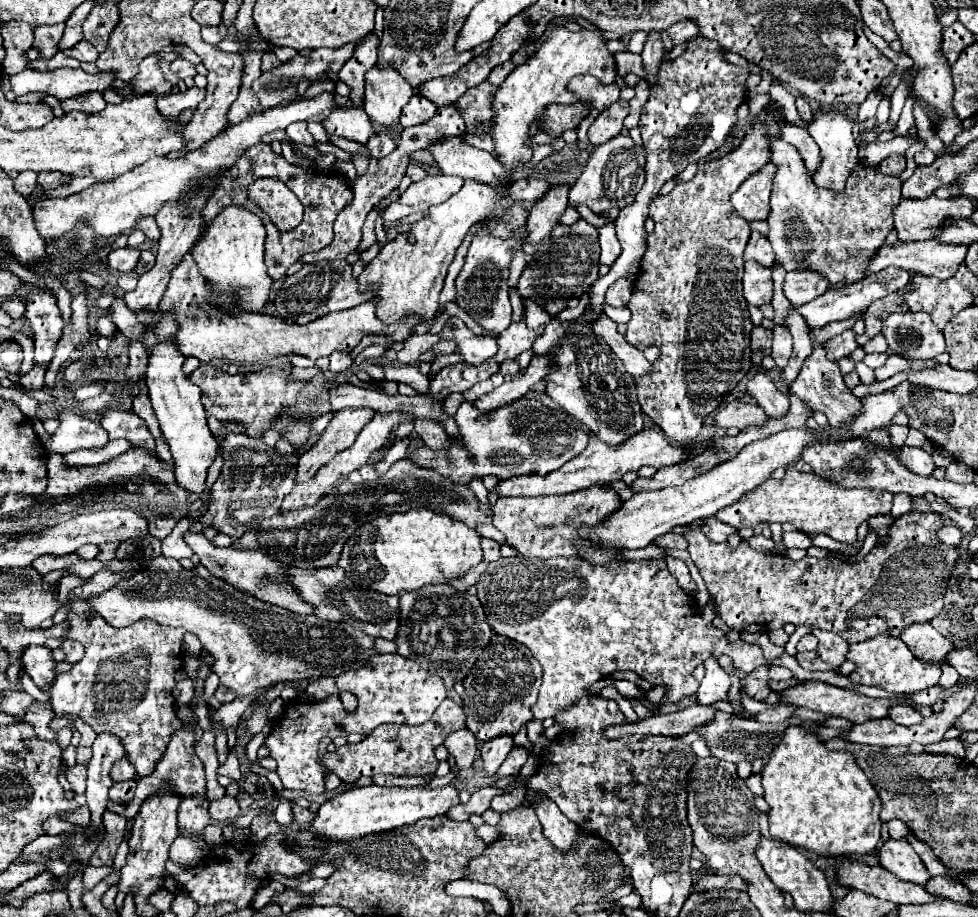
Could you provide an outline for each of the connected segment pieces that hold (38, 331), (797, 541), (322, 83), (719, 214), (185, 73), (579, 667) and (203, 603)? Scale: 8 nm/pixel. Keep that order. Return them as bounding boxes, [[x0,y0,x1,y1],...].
[[26,288,64,366],[784,530,812,548],[302,78,334,98],[626,112,778,448],[170,60,196,78],[476,558,905,720],[62,556,376,698]]

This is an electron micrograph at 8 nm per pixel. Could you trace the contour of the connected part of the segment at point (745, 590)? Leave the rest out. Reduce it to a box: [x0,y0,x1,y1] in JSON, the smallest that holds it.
[686,512,958,642]

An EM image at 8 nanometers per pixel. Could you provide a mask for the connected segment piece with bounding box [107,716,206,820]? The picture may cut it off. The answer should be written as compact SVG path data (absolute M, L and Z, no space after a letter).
M194 716L194 720L182 722L182 728L172 734L172 740L170 740L168 748L166 748L166 754L164 754L164 758L162 758L162 760L158 762L158 766L156 766L156 772L152 772L152 776L146 776L146 778L142 778L142 780L138 782L134 800L132 800L132 804L130 804L128 808L123 808L122 811L119 811L121 806L109 800L107 809L132 820L132 818L138 814L140 804L142 804L148 796L152 796L156 790L160 790L160 788L164 788L164 786L168 786L172 792L176 792L176 794L180 794L180 796L184 796L184 798L186 798L186 796L204 796L204 794L206 794L204 764L202 764L202 760L200 760L200 758L196 756L196 752L194 752L194 732L196 732L196 726L198 726L198 720L196 720L196 716Z

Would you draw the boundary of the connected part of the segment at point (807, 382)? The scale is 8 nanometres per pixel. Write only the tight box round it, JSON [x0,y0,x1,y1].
[788,342,858,426]

